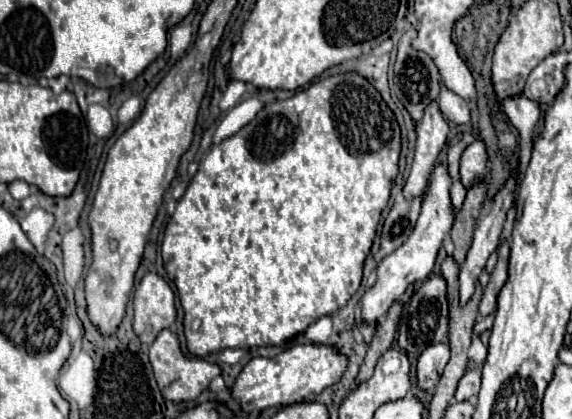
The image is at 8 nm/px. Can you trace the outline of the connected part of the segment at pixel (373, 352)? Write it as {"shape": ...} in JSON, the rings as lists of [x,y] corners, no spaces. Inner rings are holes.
{"shape":[[[394,301],[394,305],[388,309],[388,315],[378,321],[376,325],[376,333],[374,333],[374,339],[368,347],[368,355],[360,367],[360,373],[358,373],[358,381],[366,381],[366,377],[370,377],[370,373],[374,371],[374,365],[378,361],[378,357],[390,349],[392,341],[394,341],[394,331],[396,331],[396,325],[398,325],[398,319],[400,319],[400,313],[402,313],[402,303],[400,301]]]}

